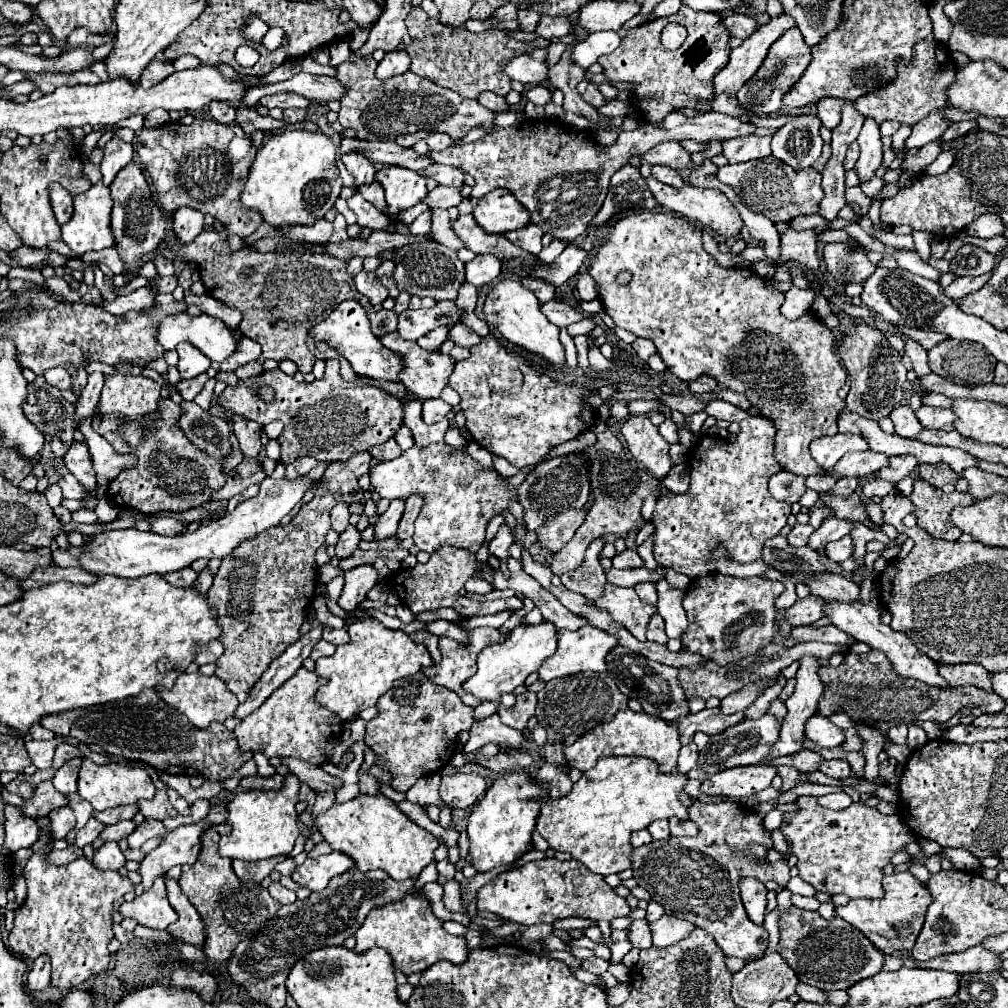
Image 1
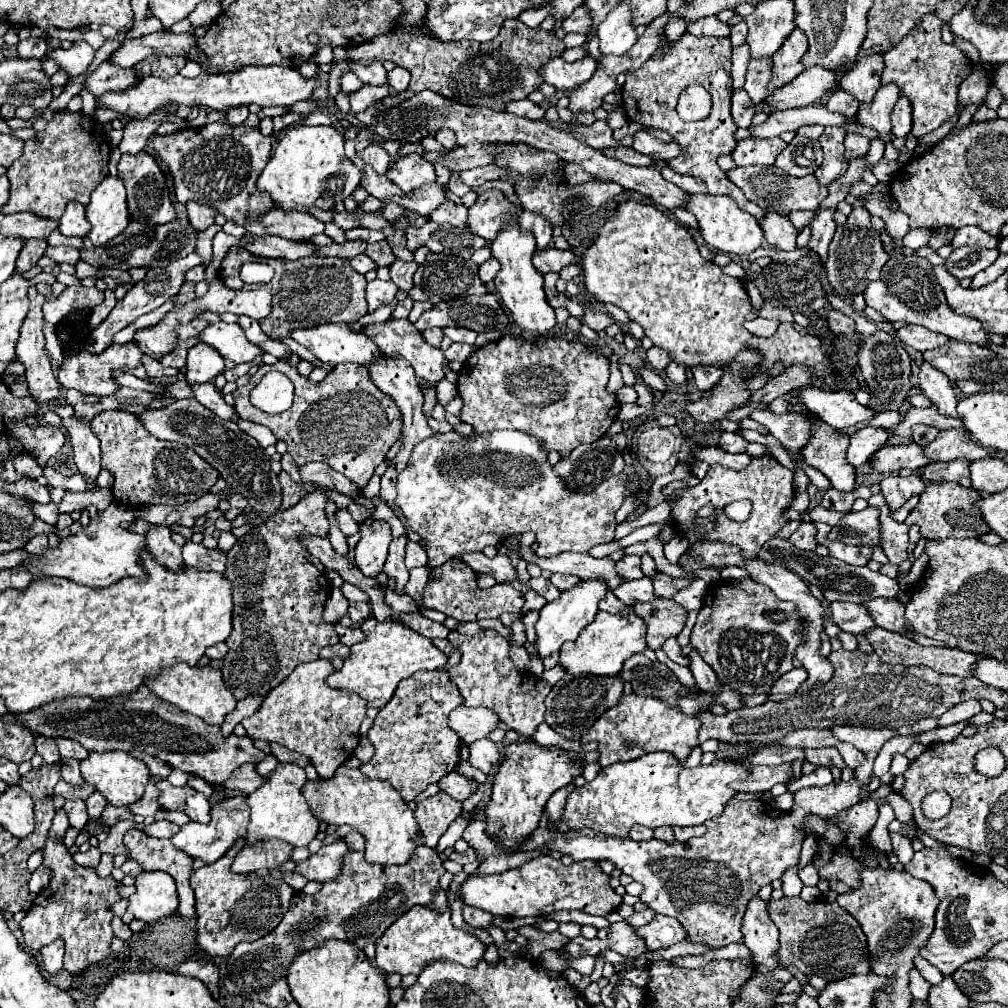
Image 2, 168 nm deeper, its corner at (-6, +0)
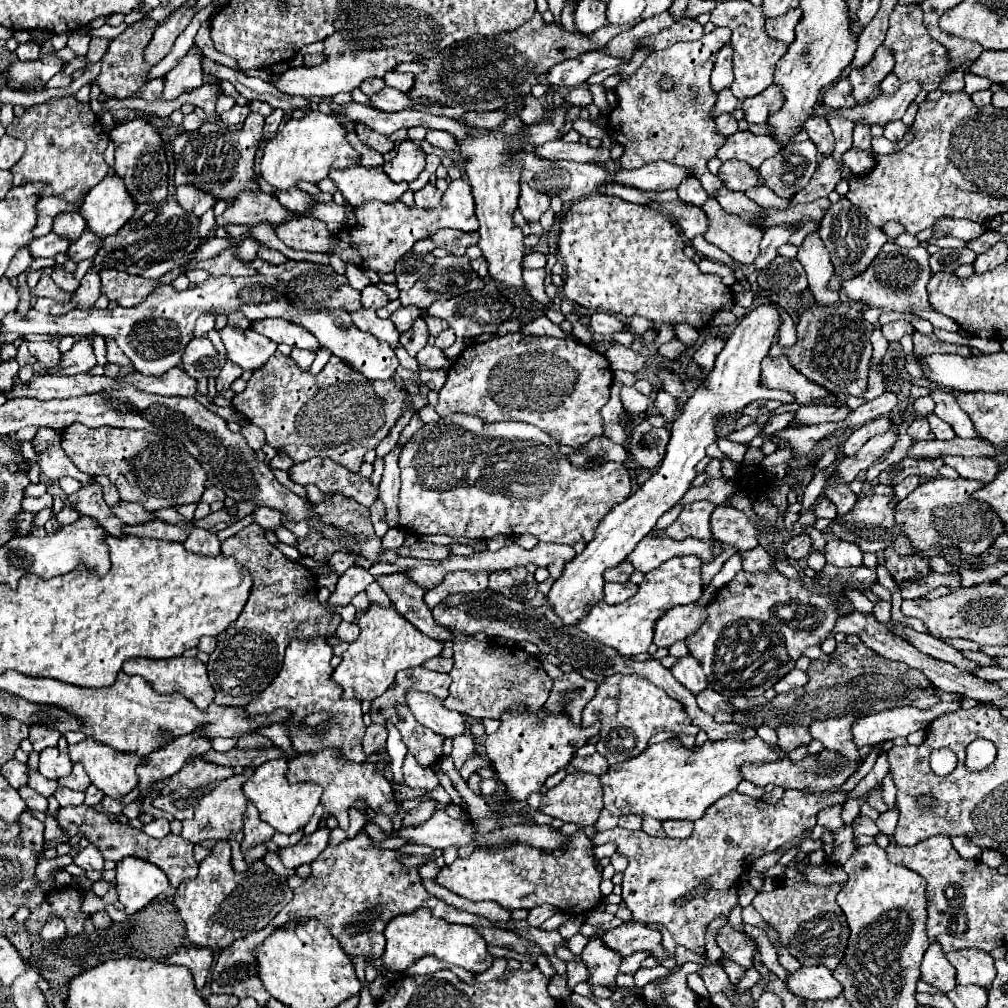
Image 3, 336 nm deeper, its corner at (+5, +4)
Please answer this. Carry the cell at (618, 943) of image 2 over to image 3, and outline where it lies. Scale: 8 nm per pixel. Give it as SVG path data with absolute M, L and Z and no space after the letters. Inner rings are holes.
M593 938L585 950L581 952L581 960L587 964L591 976L589 982L595 986L615 986L615 976L617 976L617 968L621 958L617 958L617 954L613 954L613 950L609 950L607 946L603 946L601 938Z

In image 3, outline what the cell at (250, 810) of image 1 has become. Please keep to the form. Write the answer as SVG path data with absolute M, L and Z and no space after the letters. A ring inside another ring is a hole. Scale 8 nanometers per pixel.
M287 758L269 760L255 768L253 776L243 784L243 794L259 810L263 822L269 822L269 826L273 826L277 832L293 834L309 822L315 808L319 806L319 798L323 790L317 784L309 784L309 782L291 786L287 784L285 774L287 774Z

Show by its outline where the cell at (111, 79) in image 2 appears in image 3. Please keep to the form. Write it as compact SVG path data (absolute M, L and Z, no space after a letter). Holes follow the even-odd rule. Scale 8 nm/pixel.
M141 20L131 24L121 36L111 40L105 56L101 58L101 72L95 78L95 84L101 88L105 96L111 98L127 98L133 96L145 82L145 76L149 72L149 66L143 60L143 48L149 44L157 22L155 20Z

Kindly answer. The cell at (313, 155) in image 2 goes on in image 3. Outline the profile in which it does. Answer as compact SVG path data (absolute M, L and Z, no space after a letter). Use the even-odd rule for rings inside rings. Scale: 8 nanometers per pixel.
M307 112L305 118L289 118L277 134L265 144L261 158L261 178L279 190L289 190L305 180L317 184L329 176L329 170L349 168L357 162L359 154L345 140L345 126L341 116L327 116L323 112Z

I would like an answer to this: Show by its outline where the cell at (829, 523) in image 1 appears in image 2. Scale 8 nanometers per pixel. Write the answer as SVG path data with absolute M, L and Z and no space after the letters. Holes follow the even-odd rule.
M864 508L860 512L848 512L842 520L830 530L828 538L838 540L844 544L856 546L880 546L880 510L878 508Z

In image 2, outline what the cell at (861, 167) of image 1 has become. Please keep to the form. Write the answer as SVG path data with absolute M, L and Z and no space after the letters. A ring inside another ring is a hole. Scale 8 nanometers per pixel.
M890 82L890 84L884 84L872 98L872 102L868 106L860 106L858 110L858 118L862 124L866 124L868 128L874 128L878 130L880 138L884 142L890 142L890 138L886 136L890 132L890 112L896 104L896 98L900 96L900 88ZM864 108L866 108L866 114L864 114Z

